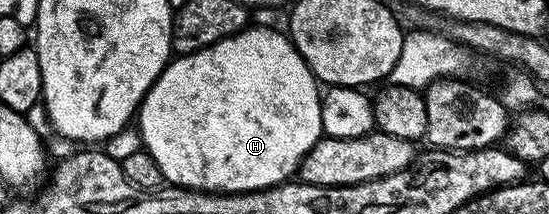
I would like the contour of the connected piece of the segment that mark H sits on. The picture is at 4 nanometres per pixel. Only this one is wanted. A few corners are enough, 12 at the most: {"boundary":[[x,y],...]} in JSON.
{"boundary":[[283,30],[173,58],[138,108],[171,186],[261,191],[322,138]]}

